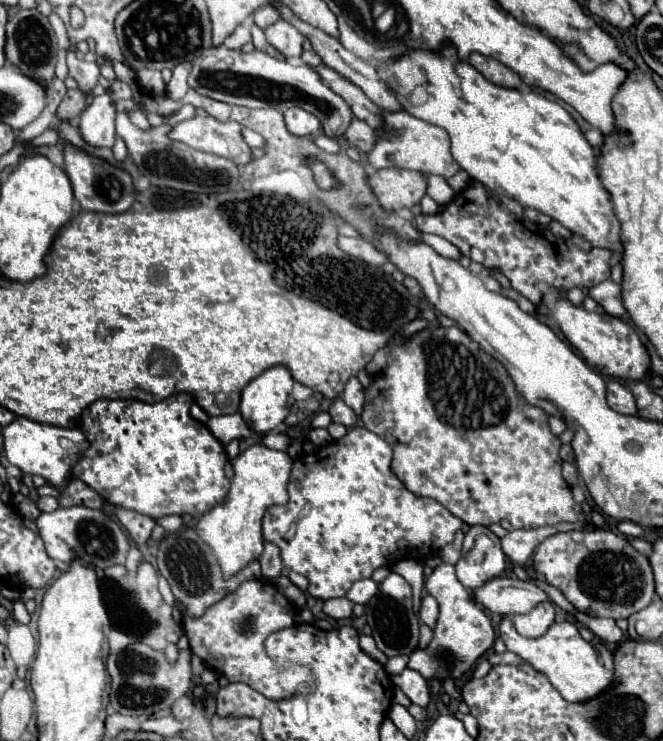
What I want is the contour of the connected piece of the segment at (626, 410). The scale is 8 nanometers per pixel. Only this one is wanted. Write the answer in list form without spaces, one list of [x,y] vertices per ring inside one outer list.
[[[619,381],[607,383],[607,403],[609,403],[611,409],[615,409],[615,411],[619,411],[623,415],[637,415],[635,397]]]

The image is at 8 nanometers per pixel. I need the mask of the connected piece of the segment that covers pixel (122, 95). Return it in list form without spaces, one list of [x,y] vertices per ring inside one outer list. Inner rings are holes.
[[[123,81],[111,83],[111,93],[93,97],[93,103],[79,115],[81,137],[91,147],[113,147],[115,143],[115,107],[113,101],[131,99],[131,89]]]

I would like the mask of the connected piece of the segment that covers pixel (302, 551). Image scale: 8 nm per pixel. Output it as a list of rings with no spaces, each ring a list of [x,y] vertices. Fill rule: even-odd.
[[[353,427],[343,439],[323,447],[315,461],[311,461],[311,457],[303,461],[297,459],[289,481],[287,505],[273,505],[265,511],[263,539],[281,549],[283,565],[289,571],[301,573],[309,579],[309,595],[323,601],[345,597],[355,581],[371,577],[377,567],[391,567],[397,560],[414,557],[418,550],[419,560],[428,559],[451,543],[461,529],[463,521],[451,515],[441,503],[417,497],[405,489],[389,467],[391,457],[391,447],[379,435],[365,427]],[[295,479],[301,481],[301,489],[295,485]]]

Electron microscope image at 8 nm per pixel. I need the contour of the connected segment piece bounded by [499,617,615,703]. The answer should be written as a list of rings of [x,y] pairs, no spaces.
[[[505,617],[501,621],[499,631],[501,631],[501,639],[507,645],[507,651],[517,653],[525,663],[529,663],[531,667],[535,667],[539,673],[547,675],[549,681],[551,681],[551,685],[569,703],[585,703],[585,701],[593,699],[595,695],[601,695],[603,691],[607,691],[609,687],[615,685],[613,671],[605,669],[599,663],[597,649],[579,635],[579,629],[577,629],[575,623],[553,623],[543,637],[539,637],[539,639],[527,639],[527,637],[519,635],[515,631],[511,619]]]

